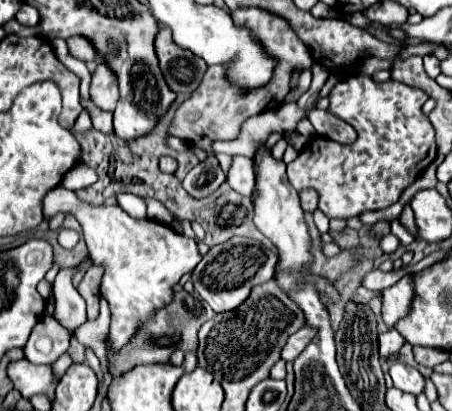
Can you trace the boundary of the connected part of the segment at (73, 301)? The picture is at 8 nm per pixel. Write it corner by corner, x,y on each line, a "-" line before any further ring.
66,269
60,271
56,275
54,281
54,295
56,295
56,311
54,311
54,319
70,333
74,335
74,331
86,323
86,303
82,299
82,295
76,291
76,287
72,285
72,275
78,269

